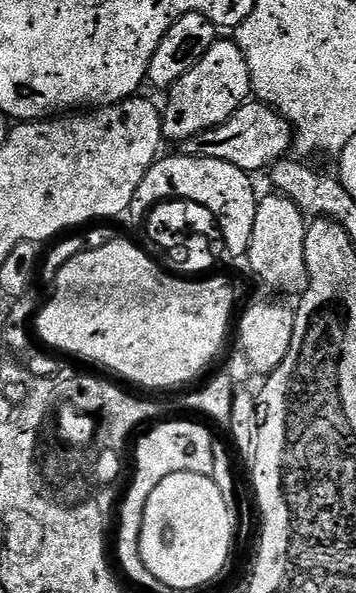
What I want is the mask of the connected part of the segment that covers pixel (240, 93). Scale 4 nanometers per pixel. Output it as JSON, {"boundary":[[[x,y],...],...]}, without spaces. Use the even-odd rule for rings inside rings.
{"boundary":[[[218,38],[211,49],[207,49],[203,61],[168,88],[169,100],[165,107],[163,103],[161,134],[166,140],[174,139],[177,145],[184,144],[186,139],[223,125],[244,103],[250,102],[252,90],[249,66],[239,45],[232,38]]]}

